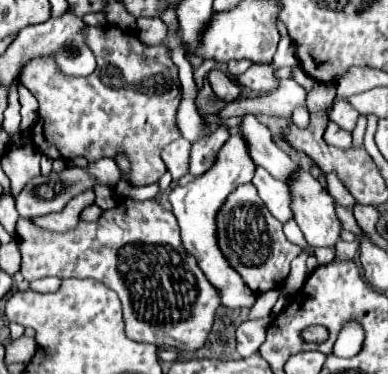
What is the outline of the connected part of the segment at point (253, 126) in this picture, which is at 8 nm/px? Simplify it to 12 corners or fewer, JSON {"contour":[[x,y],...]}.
{"contour":[[246,114],[240,136],[250,158],[286,182],[296,162],[272,140],[258,118]]}

